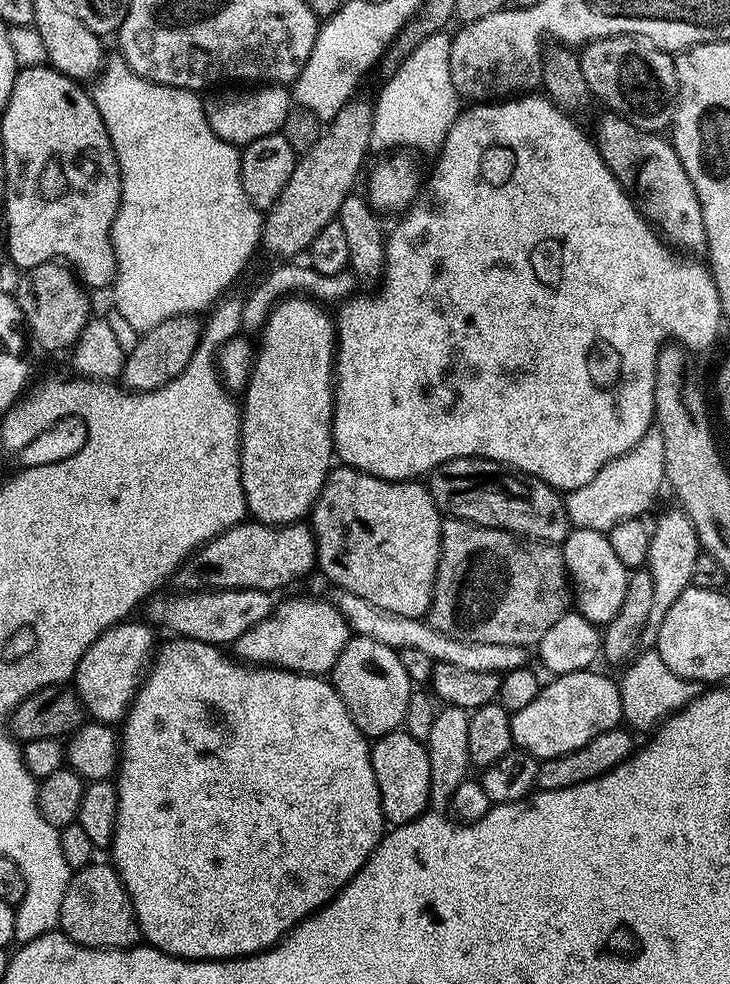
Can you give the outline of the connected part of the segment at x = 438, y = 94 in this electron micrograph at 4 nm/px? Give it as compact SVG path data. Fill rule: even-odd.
M445 31L424 39L411 54L400 64L400 68L385 82L379 98L375 99L372 116L371 149L386 150L417 150L416 148L439 147L451 124L450 106L458 102L454 90L453 79L450 78L450 46L451 35Z

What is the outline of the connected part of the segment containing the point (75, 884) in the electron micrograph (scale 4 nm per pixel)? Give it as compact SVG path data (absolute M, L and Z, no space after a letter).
M93 862L69 875L58 928L83 948L135 948L142 940L132 898L115 867L108 862Z

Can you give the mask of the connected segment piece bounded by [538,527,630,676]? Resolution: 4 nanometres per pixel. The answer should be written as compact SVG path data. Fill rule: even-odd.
M573 527L564 539L562 551L564 565L568 568L568 575L574 585L574 608L585 617L579 616L575 610L565 612L540 640L540 660L556 676L565 676L567 672L583 672L595 665L592 663L596 656L598 660L602 652L602 632L592 624L606 625L614 618L614 614L618 614L618 606L622 606L622 598L626 598L630 575L629 569L618 562L607 535L598 529Z

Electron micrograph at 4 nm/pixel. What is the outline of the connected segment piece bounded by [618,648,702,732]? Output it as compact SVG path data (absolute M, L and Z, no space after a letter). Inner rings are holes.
M654 648L639 653L637 658L625 667L625 670L626 672L618 682L620 685L620 711L623 721L634 730L638 728L646 730L646 732L651 731L663 723L672 712L683 709L702 691L699 681L682 679L681 676L674 674Z

